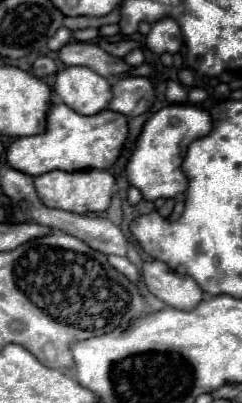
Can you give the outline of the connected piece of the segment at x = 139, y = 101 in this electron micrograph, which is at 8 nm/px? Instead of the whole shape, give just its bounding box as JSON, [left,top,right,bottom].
[109,76,153,116]

